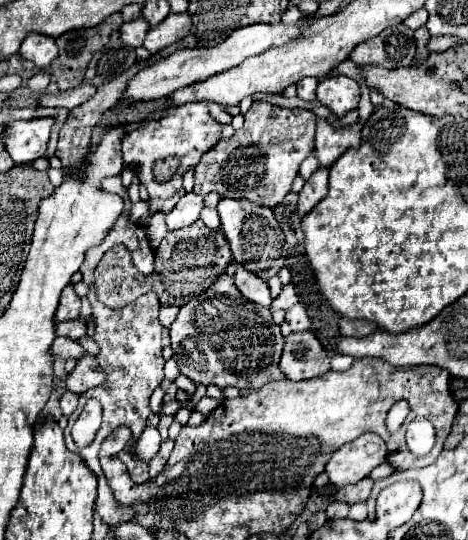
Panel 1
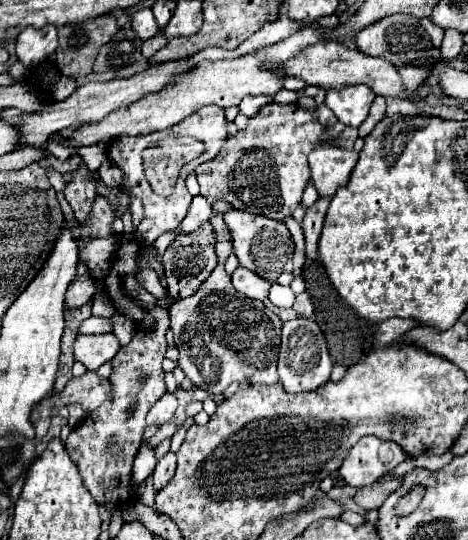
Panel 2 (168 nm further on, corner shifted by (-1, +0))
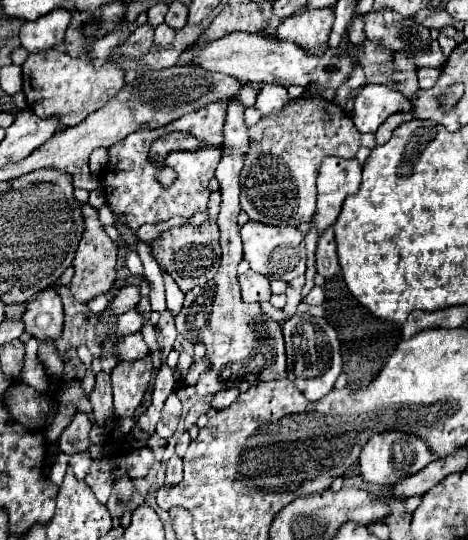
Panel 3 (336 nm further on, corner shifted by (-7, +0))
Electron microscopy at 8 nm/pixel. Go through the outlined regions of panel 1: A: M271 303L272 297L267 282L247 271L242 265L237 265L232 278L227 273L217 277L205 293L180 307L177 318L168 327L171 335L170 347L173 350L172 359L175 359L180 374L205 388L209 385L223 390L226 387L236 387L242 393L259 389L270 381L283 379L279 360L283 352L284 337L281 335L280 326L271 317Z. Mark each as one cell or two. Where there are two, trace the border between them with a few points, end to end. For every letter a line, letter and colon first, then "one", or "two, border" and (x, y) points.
A: two, border (232, 277), (234, 285), (244, 296), (258, 304), (269, 307)

